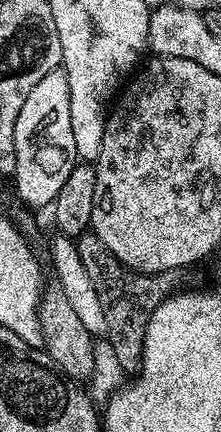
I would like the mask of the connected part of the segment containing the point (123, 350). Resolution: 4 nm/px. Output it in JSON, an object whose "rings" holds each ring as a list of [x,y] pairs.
{"rings":[[[91,232],[80,235],[76,242],[82,264],[86,264],[86,272],[90,272],[90,280],[94,280],[94,288],[98,292],[98,300],[102,300],[102,312],[106,316],[106,339],[113,346],[114,353],[121,361],[126,372],[140,369],[140,353],[144,347],[144,329],[148,327],[148,317],[162,304],[169,294],[173,293],[177,275],[139,274],[137,270],[129,270],[98,240]]]}

